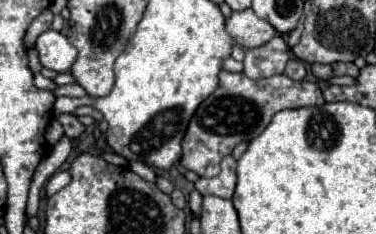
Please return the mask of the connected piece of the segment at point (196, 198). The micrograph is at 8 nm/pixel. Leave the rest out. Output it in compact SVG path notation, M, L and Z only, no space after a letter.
M193 190L188 199L188 206L193 216L199 218L202 212L202 199L203 197L197 190Z

